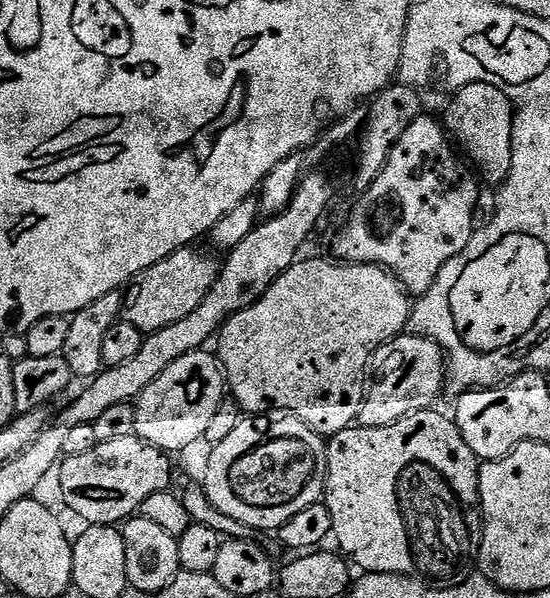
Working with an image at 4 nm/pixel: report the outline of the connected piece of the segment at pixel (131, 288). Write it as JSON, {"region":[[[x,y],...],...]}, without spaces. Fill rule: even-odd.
{"region":[[[197,248],[176,250],[129,283],[123,294],[124,321],[135,324],[135,328],[147,335],[167,328],[167,324],[175,324],[175,320],[183,320],[183,316],[195,312],[195,308],[203,304],[207,292],[211,292],[215,284],[218,273],[218,259],[216,262],[215,259],[200,254]]]}

